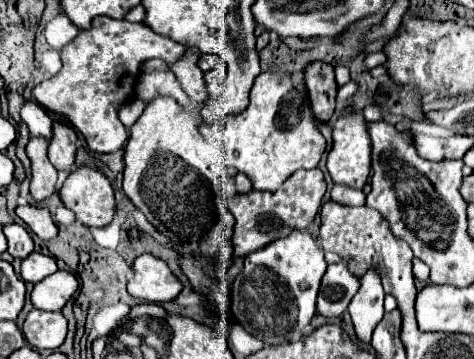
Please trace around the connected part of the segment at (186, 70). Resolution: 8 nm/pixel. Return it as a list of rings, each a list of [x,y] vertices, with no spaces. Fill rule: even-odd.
[[[185,46],[185,54],[175,64],[171,64],[171,72],[181,82],[183,92],[195,104],[203,104],[209,94],[207,94],[207,88],[205,88],[205,82],[203,82],[203,72],[197,66],[197,60],[199,60],[197,48]]]

